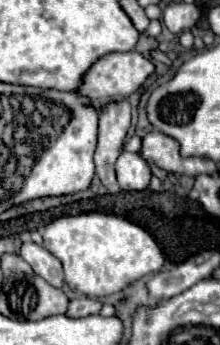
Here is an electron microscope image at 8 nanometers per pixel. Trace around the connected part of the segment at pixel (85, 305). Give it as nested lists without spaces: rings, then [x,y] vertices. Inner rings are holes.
[[[76,298],[76,300],[70,300],[68,304],[68,318],[84,318],[84,316],[92,316],[92,314],[98,314],[102,308],[102,304],[98,300],[92,300],[92,298]]]

